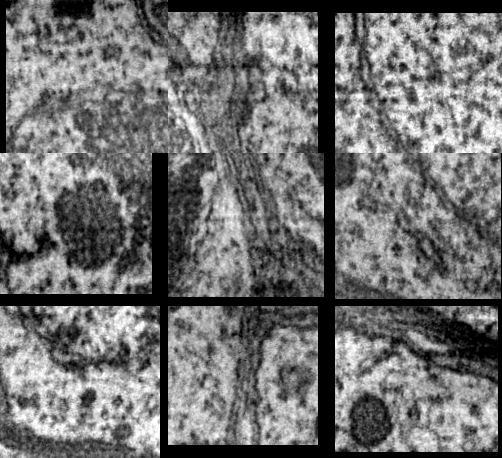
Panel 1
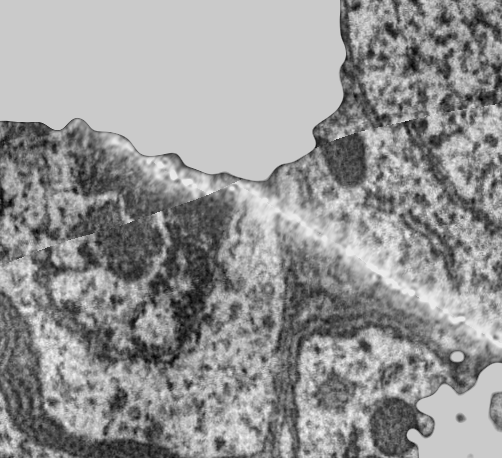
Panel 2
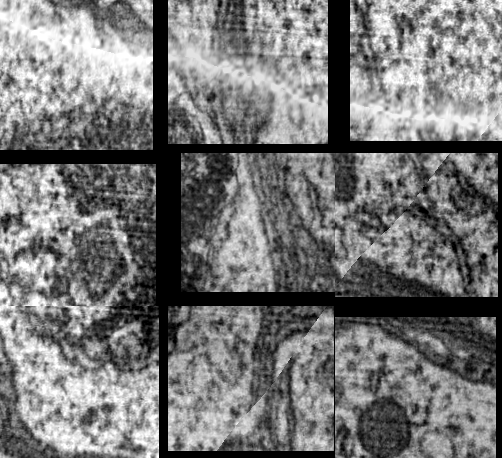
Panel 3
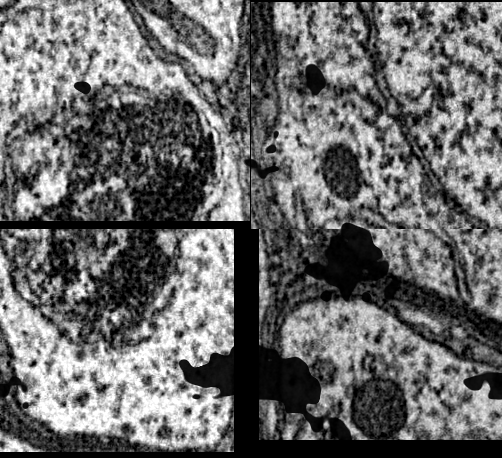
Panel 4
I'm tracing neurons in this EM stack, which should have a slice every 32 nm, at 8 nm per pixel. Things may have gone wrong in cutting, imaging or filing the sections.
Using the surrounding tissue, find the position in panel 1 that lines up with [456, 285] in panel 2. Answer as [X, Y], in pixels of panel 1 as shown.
[449, 285]

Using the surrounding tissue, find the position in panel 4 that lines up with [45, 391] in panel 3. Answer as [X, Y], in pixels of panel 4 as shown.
[36, 371]

